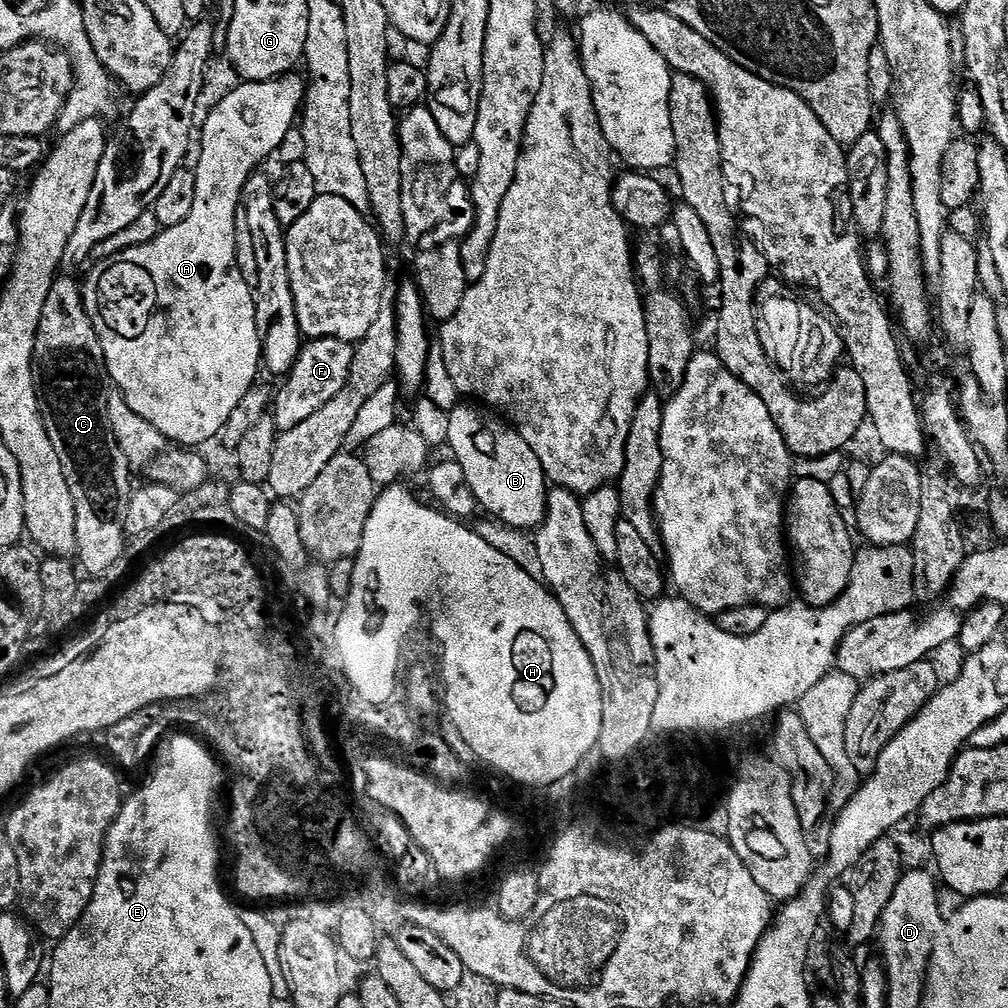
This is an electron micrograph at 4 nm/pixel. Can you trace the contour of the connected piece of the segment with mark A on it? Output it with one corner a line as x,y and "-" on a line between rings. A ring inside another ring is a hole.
296,74
287,76
275,76
272,80
250,80
241,82
232,94
227,95
222,102
210,110
210,116
206,124
198,132
198,144
200,140
200,161
194,164
196,181
198,182
198,198
194,198
194,210
186,217
186,222
178,222
178,226
170,226
163,229
153,240
142,246
134,246
130,250
122,250
105,260
95,261
88,272
88,277
83,277
82,291
84,293
84,305
94,322
94,330
98,330
98,338
102,342
102,350
106,358
108,368
108,379
124,395
124,401
138,414
138,418
146,418
150,426
159,430
165,441
174,443
176,446
183,446
192,450
196,444
204,444
207,440
219,437
224,431
226,422
230,418
234,406
242,402
242,394
250,390
253,384
257,383
259,372
262,372
262,353
260,350
260,335
258,334
258,322
256,321
256,307
254,306
253,285
242,278
242,274
236,265
236,235
234,234
234,222
236,212
240,209
242,190
246,182
261,167
260,164
267,156
275,157
287,133
297,123
302,112
306,84
296,77

